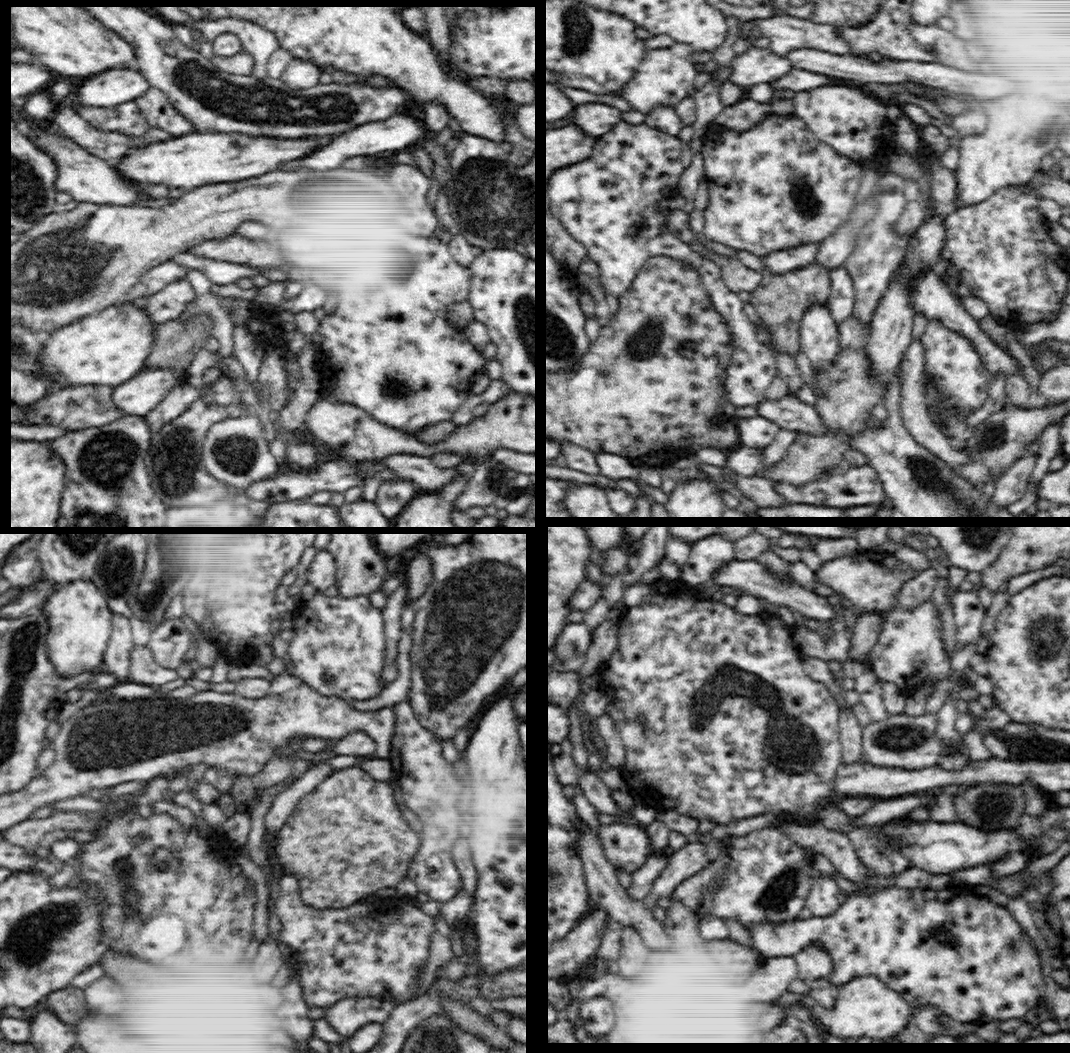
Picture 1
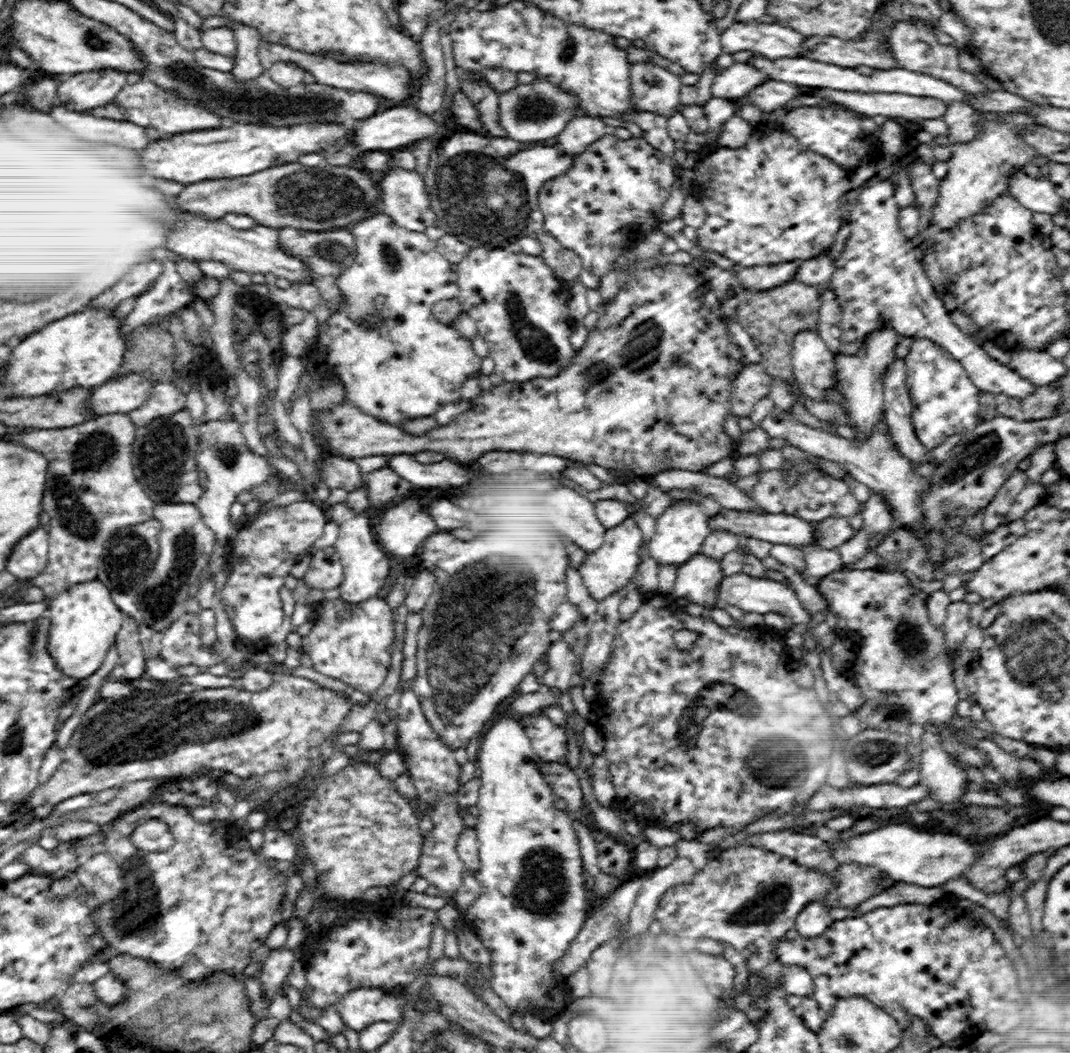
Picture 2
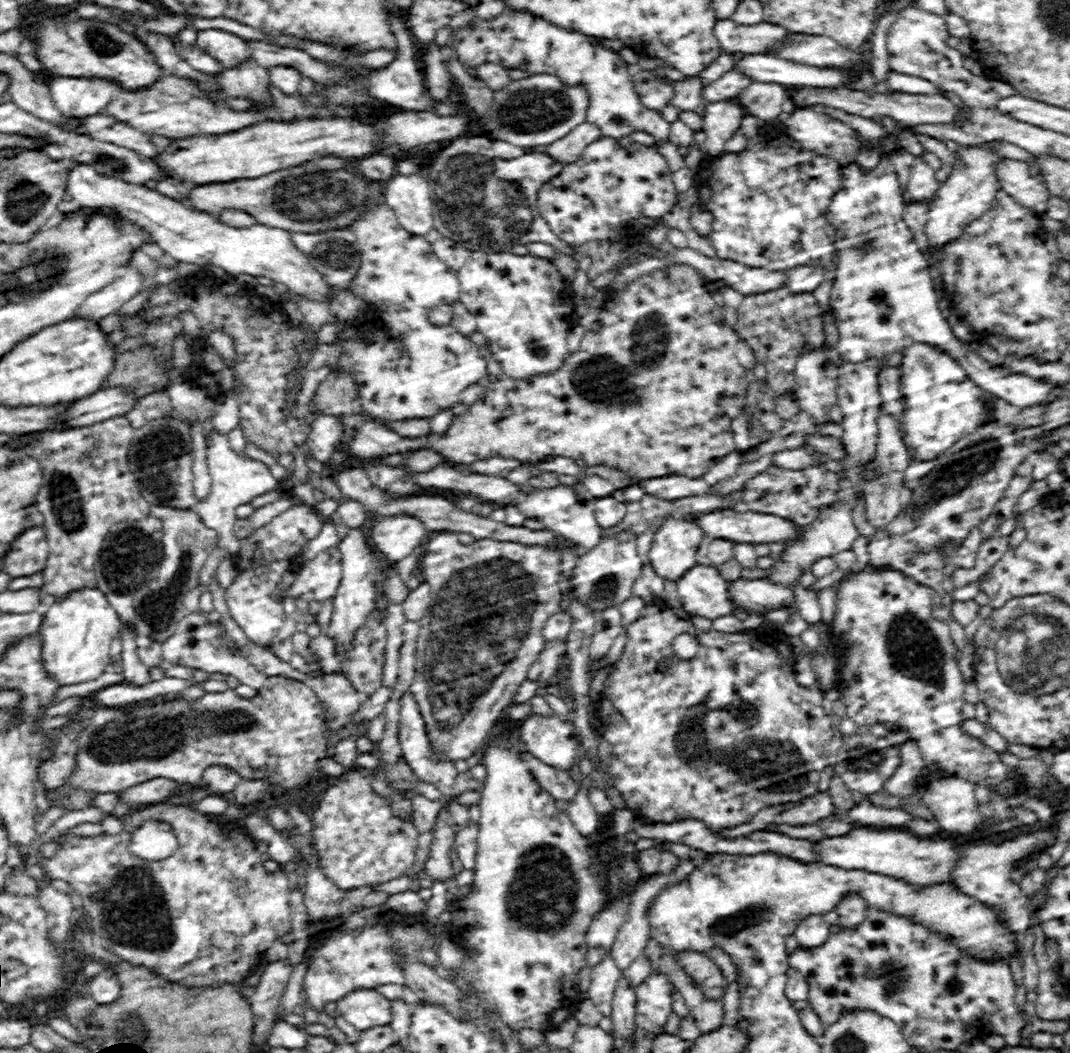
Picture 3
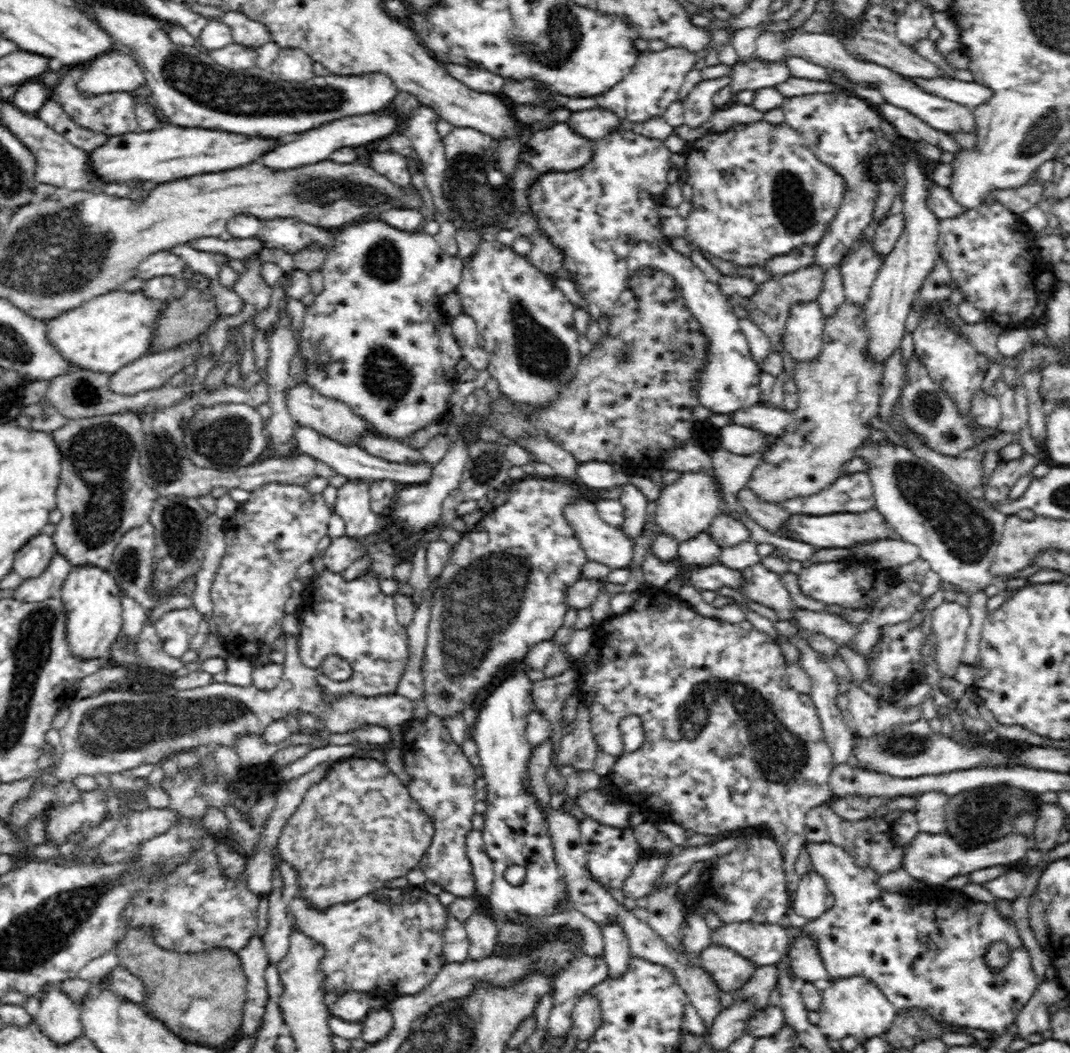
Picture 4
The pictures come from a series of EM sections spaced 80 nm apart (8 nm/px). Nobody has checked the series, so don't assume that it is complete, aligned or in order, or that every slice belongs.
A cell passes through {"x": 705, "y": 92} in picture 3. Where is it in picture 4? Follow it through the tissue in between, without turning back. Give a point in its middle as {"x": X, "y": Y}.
{"x": 756, "y": 75}

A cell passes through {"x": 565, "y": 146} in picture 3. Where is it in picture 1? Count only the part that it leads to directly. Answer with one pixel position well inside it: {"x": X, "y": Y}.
{"x": 593, "y": 119}

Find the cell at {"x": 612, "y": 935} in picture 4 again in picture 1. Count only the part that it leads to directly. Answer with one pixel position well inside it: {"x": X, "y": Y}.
{"x": 635, "y": 954}

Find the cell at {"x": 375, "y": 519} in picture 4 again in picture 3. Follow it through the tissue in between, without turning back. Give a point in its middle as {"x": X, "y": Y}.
{"x": 355, "y": 600}

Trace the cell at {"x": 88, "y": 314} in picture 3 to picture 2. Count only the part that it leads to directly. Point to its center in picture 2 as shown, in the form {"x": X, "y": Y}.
{"x": 132, "y": 284}

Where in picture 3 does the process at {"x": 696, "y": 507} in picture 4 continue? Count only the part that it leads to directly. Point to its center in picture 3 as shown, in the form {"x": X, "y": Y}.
{"x": 674, "y": 549}

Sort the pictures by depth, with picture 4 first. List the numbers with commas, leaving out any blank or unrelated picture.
4, 1, 2, 3

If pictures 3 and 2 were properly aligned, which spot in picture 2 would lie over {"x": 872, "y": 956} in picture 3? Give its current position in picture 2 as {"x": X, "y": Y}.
{"x": 872, "y": 956}

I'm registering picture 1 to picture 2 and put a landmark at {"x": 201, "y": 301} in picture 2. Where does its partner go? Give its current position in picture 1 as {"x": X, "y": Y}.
{"x": 212, "y": 307}

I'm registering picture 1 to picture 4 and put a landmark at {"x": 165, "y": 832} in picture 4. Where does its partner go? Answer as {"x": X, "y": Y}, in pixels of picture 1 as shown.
{"x": 155, "y": 839}

